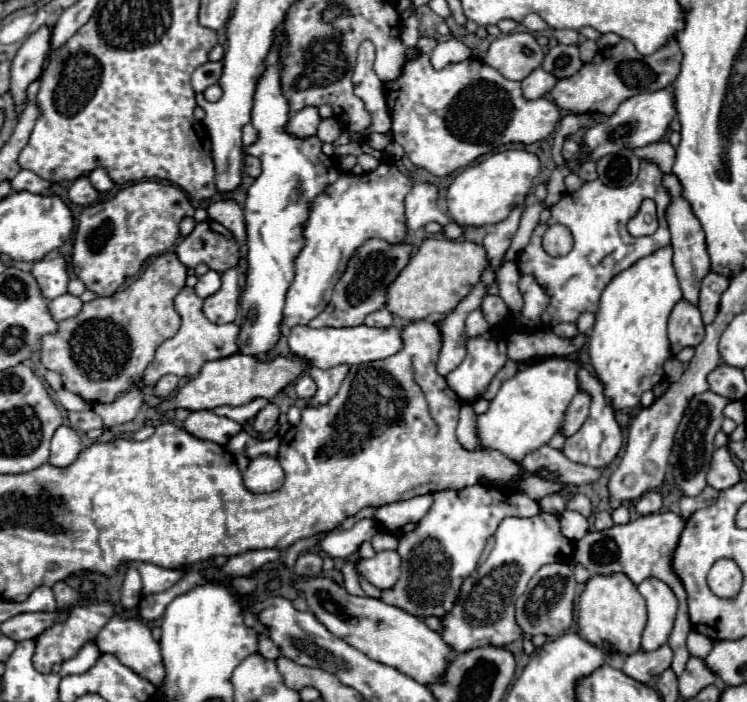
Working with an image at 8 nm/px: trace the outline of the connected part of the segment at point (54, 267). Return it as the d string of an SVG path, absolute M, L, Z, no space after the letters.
M52 255L42 261L36 261L32 267L32 275L36 277L42 289L42 297L56 299L58 295L66 293L68 273L66 273L66 261L60 255Z

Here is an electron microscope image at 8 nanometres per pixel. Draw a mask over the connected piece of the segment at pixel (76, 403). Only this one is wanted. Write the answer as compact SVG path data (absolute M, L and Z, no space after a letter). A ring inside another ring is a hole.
M60 389L58 391L58 401L62 403L62 407L66 411L86 411L86 409L92 409L94 407L94 403L90 403L90 401L82 399L76 393L70 393L66 389Z

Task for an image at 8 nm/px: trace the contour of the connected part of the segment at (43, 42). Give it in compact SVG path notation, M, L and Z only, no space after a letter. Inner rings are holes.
M42 27L40 31L32 33L22 47L18 49L14 61L12 61L12 83L10 93L16 103L16 113L22 113L26 103L26 89L28 85L40 75L42 61L50 47L50 31Z

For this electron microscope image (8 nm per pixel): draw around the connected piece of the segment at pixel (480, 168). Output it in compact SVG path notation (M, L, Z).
M504 151L504 153L494 153L486 161L466 167L448 187L448 215L454 223L460 227L482 227L482 225L492 225L500 223L502 219L508 217L512 207L528 195L532 179L540 171L540 161L536 155L526 153L526 151Z

